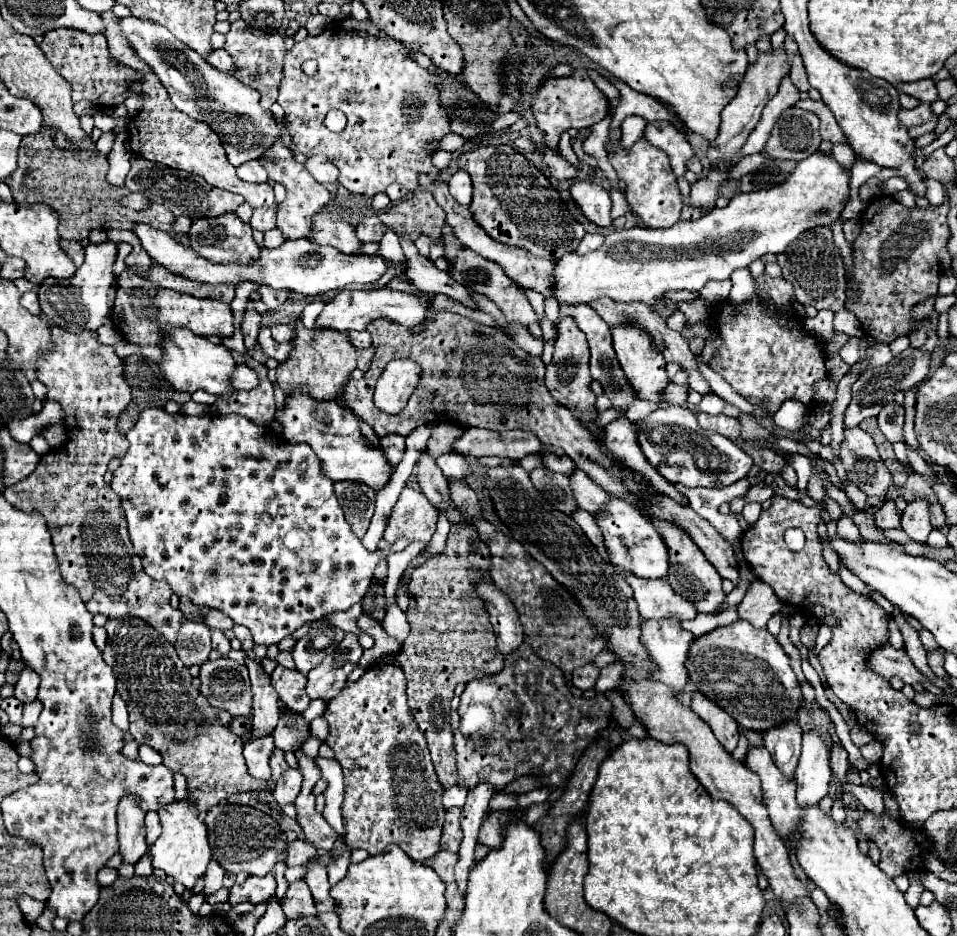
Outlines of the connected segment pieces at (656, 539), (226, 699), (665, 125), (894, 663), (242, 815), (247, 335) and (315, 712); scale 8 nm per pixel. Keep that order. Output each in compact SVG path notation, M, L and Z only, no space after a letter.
M610 498L610 502L606 502L606 506L602 506L602 510L598 510L596 524L602 530L608 560L614 566L618 566L638 578L666 578L666 574L668 574L666 546L664 546L660 534L656 532L656 528L652 526L652 520L642 516L640 510L634 508L634 504L630 506L630 502L626 502L626 500Z
M230 658L208 660L200 666L200 694L210 706L230 712L232 716L250 716L250 678L242 664Z
M648 122L642 138L668 154L670 168L676 178L684 176L686 160L694 156L694 152L680 130L676 130L670 122Z
M882 644L874 654L870 654L870 670L882 674L886 680L892 676L902 678L906 684L916 684L926 680L912 664L908 654L904 650L892 648L892 644Z
M218 804L206 812L206 828L212 848L212 858L228 872L246 872L250 876L266 876L276 860L286 852L284 832L264 812L242 804Z
M248 300L248 308L242 320L242 330L244 330L244 346L248 350L252 350L256 346L256 338L258 338L258 330L260 330L260 320L262 316L254 310L254 302Z
M312 700L310 702L310 706L304 710L304 720L306 722L312 722L314 718L318 718L318 716L322 716L324 714L324 710L326 710L326 702L324 700Z

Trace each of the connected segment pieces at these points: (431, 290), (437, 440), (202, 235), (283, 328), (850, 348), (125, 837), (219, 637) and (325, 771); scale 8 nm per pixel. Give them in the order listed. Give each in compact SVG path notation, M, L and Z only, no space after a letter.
M402 238L400 240L402 248L404 248L404 254L408 258L408 272L406 276L414 282L414 286L420 290L420 292L428 292L428 294L446 294L450 296L452 300L460 302L462 306L466 308L478 308L478 304L472 300L472 296L468 294L468 290L458 284L448 272L442 272L434 266L434 262L422 258L418 252L416 252L416 246L414 242Z
M438 422L432 426L432 436L428 440L428 448L430 454L434 454L436 458L442 454L448 454L448 450L454 450L454 442L458 438L462 438L464 428L448 424L448 422Z
M234 212L218 218L200 218L190 228L190 246L212 262L242 262L250 264L258 258L260 248L252 238L252 228L244 224Z
M276 324L272 326L272 338L276 342L290 342L292 340L292 328L288 324Z
M850 338L850 342L840 350L840 358L852 366L858 360L858 338Z
M134 796L122 798L122 802L118 804L118 842L122 864L136 864L148 852L148 844L144 842L144 812L138 808L138 800Z
M212 630L212 648L218 650L222 656L228 656L228 652L230 652L230 642L228 642L228 638L224 636L222 630Z
M316 758L316 764L322 770L322 778L342 778L342 768L336 760L328 760L328 758Z

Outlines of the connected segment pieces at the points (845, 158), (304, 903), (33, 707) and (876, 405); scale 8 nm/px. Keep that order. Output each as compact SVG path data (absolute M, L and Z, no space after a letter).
M846 142L834 144L834 146L832 146L832 154L834 154L834 158L838 160L838 164L844 166L844 168L852 168L852 164L854 164L854 160L856 160L854 150L850 150L850 144L846 144Z
M304 880L290 884L286 894L280 898L280 904L282 904L282 912L284 912L286 920L300 918L306 914L316 914L316 906L314 906L310 888L306 886Z
M38 700L32 702L32 704L26 704L24 706L24 716L22 716L22 726L34 726L40 712L42 712L42 704Z
M904 350L900 356L892 358L888 364L884 366L878 366L878 368L872 368L872 370L866 370L858 380L856 384L852 386L852 402L848 404L848 410L846 410L846 420L844 420L844 426L850 428L850 426L858 426L864 418L872 418L872 416L878 416L880 408L888 402L894 400L894 390L908 390L910 386L914 384L920 384L930 372L930 358L926 358L920 350Z

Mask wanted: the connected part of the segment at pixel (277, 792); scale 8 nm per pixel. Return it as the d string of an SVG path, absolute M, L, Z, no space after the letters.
M286 770L280 780L276 782L276 786L272 788L272 794L276 798L276 802L280 806L288 804L288 802L294 802L294 798L298 796L300 792L300 784L302 784L302 774L298 770Z

